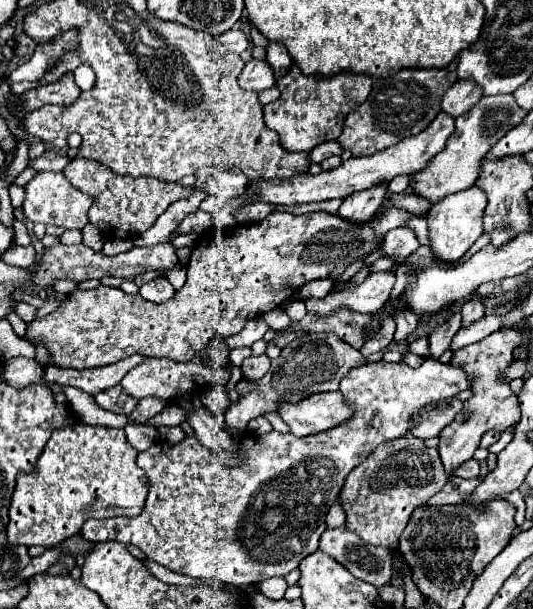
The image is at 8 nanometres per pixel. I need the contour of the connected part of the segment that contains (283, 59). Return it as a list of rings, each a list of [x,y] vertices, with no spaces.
[[[268,42],[268,48],[266,48],[266,62],[272,64],[272,70],[274,70],[274,76],[280,78],[280,74],[284,74],[284,70],[288,70],[288,66],[292,64],[292,58],[288,54],[288,50],[284,48],[284,44],[280,42]]]

